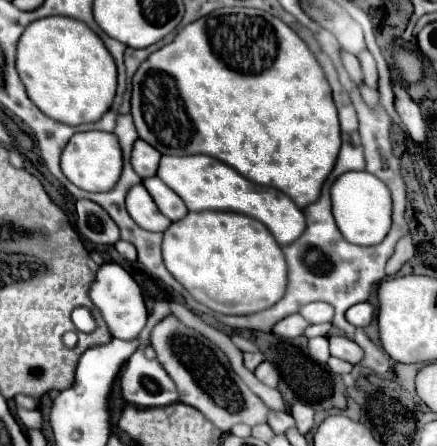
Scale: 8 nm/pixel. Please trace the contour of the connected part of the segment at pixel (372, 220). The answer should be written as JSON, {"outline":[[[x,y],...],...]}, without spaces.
{"outline":[[[347,172],[335,180],[331,186],[331,202],[333,202],[333,216],[335,222],[347,242],[359,246],[375,246],[379,244],[389,228],[391,228],[391,192],[389,188],[369,172]]]}

